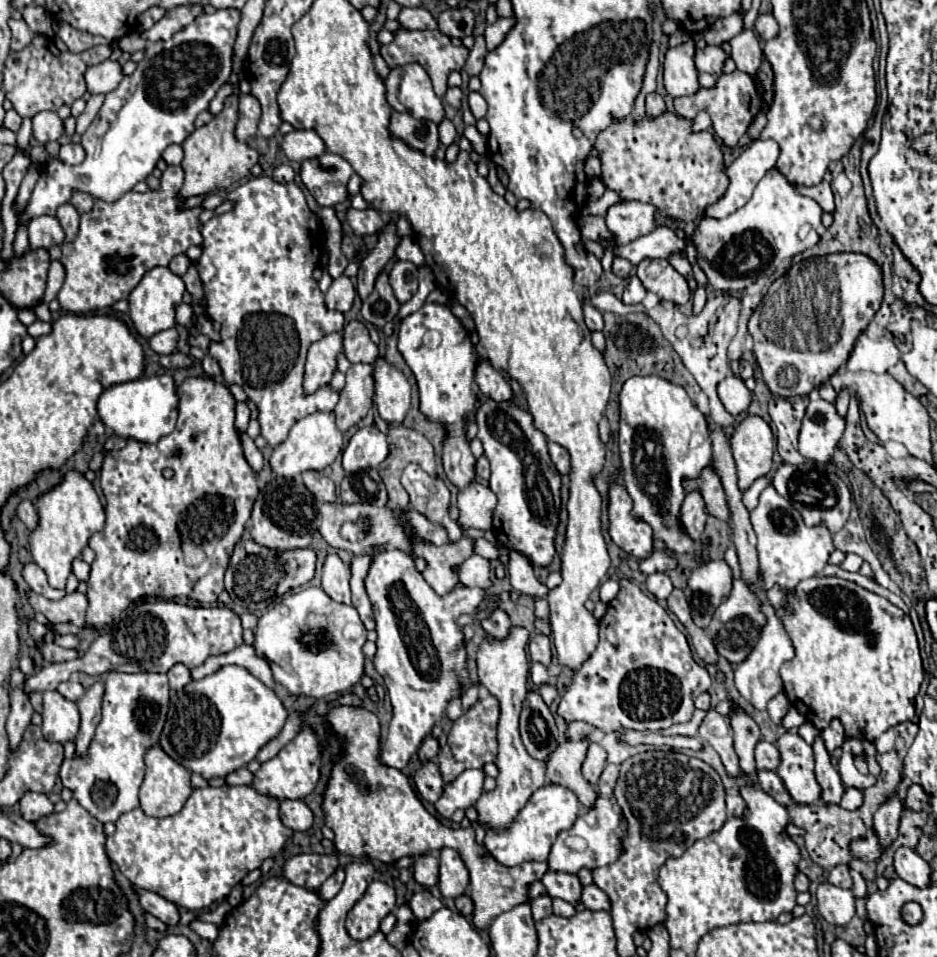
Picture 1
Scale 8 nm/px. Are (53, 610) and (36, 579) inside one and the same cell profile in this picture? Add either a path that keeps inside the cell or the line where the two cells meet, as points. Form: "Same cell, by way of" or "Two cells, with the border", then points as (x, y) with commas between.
Two cells, with the border (31, 590), (34, 593), (37, 593), (38, 595), (43, 595), (44, 597), (47, 597), (49, 600), (60, 600), (63, 599), (67, 594)

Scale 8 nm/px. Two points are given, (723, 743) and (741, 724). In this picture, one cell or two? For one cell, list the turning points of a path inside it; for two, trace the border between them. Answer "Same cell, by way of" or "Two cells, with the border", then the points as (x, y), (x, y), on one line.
Two cells, with the border (730, 718), (731, 730), (733, 731), (734, 749), (738, 754), (740, 771), (744, 774), (744, 777)

